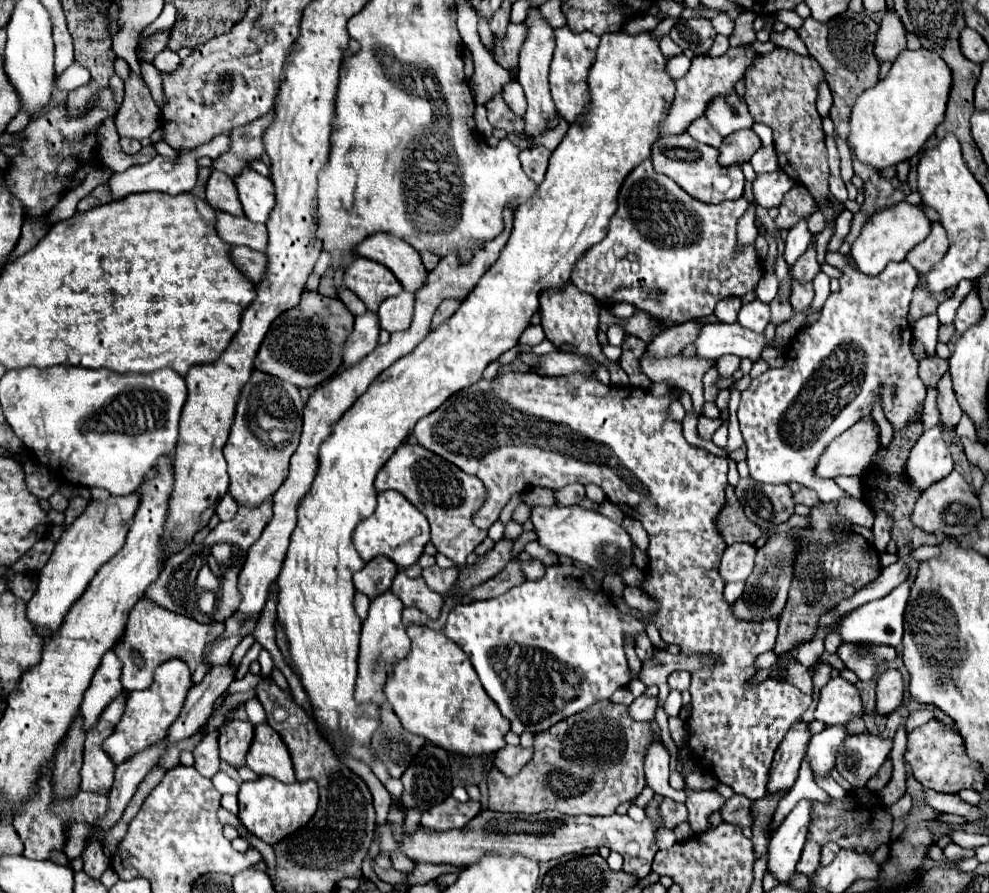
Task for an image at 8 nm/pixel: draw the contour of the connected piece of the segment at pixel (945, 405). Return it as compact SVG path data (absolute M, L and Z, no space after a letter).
M950 371L944 373L944 377L938 383L938 409L940 409L940 425L944 427L956 427L962 415L962 409L958 405L954 387L952 387L952 375Z

